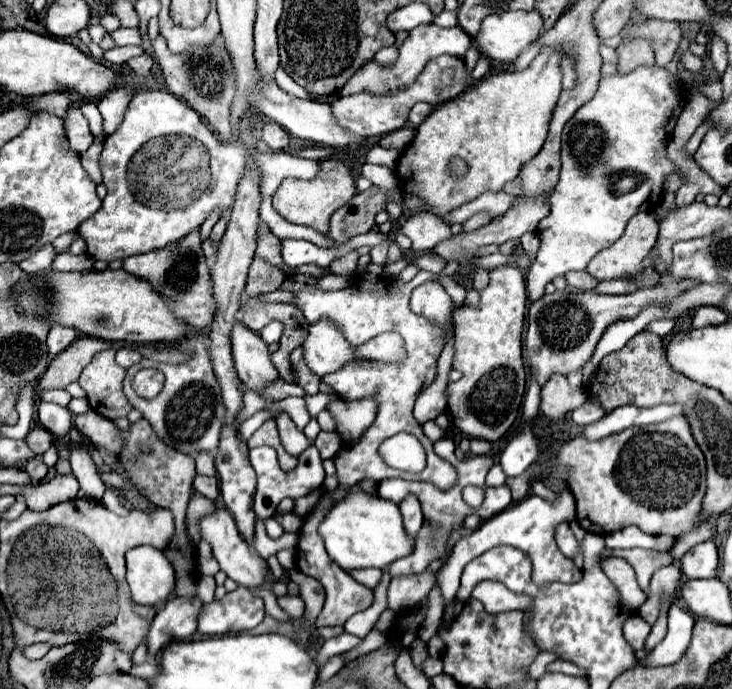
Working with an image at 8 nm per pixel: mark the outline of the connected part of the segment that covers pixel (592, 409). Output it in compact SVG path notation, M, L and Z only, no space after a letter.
M587 401L587 403L583 403L581 407L577 407L573 413L571 413L571 419L577 423L577 425L589 425L589 423L593 423L593 421L597 421L599 417L603 417L605 413L601 411L601 407L595 403L595 401Z

